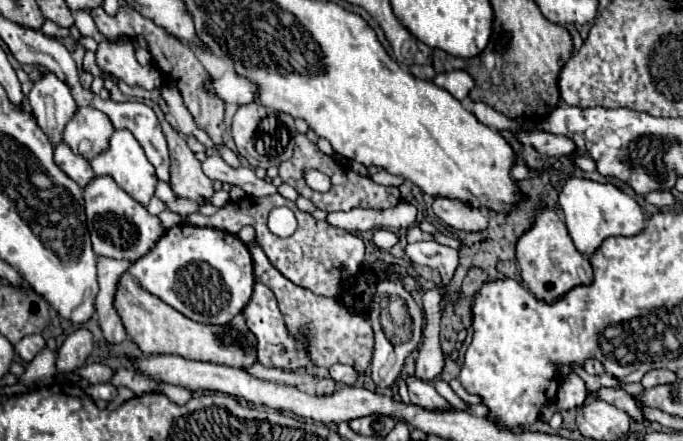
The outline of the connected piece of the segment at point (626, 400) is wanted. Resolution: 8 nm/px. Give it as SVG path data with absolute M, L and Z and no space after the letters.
M599 388L599 390L589 392L589 394L595 396L595 398L599 398L599 400L605 400L605 402L609 402L609 404L621 408L621 410L625 410L633 420L643 420L643 414L641 414L639 406L635 404L633 396L629 396L621 388Z

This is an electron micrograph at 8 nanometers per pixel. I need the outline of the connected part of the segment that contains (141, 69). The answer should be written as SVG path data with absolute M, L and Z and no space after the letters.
M101 42L97 48L97 64L101 70L111 72L129 86L139 86L151 92L161 84L161 72L153 64L141 66L135 60L133 44Z

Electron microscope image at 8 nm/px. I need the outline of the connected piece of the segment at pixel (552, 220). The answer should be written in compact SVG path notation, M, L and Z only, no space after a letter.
M543 210L535 226L525 232L517 242L517 262L521 266L521 278L527 288L545 304L555 304L571 288L593 284L593 268L589 258L585 258L573 244L565 224L559 220L557 212Z

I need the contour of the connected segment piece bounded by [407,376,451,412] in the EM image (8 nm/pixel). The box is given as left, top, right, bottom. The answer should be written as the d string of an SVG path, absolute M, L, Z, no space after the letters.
M415 376L407 378L407 388L409 388L409 396L411 402L419 408L425 410L451 410L451 404L435 390L435 386L431 382L423 382Z

